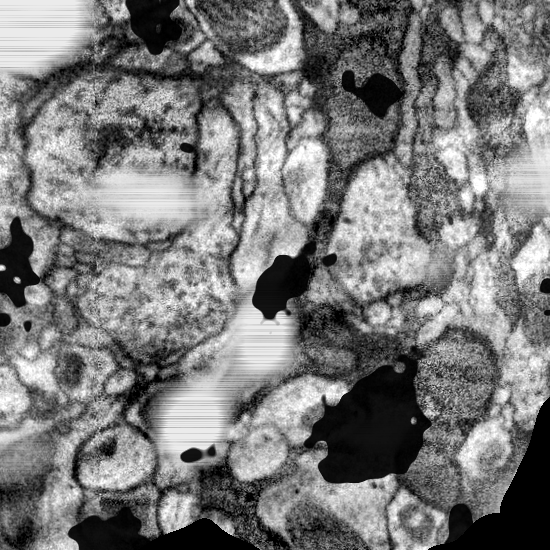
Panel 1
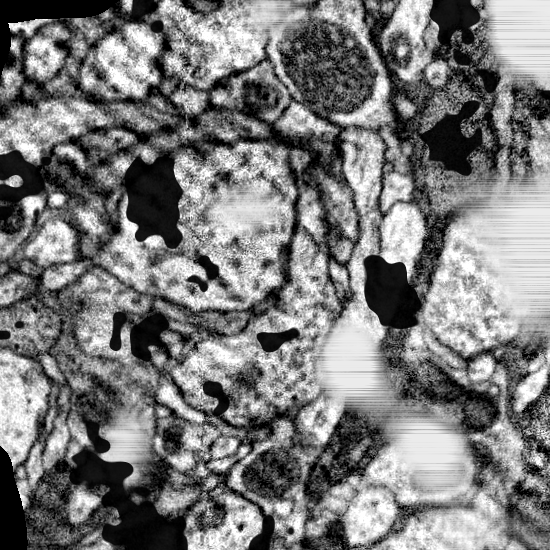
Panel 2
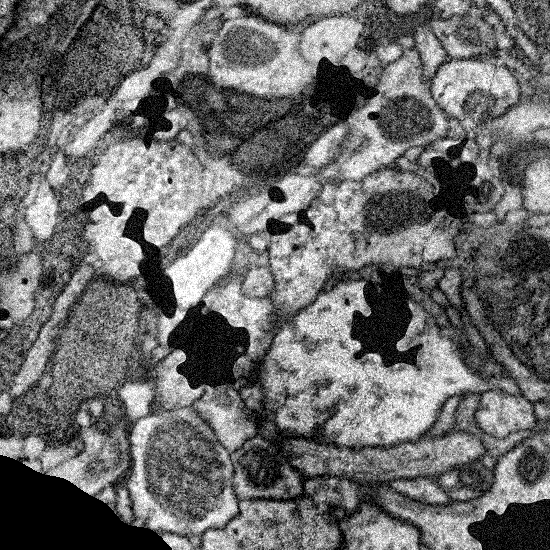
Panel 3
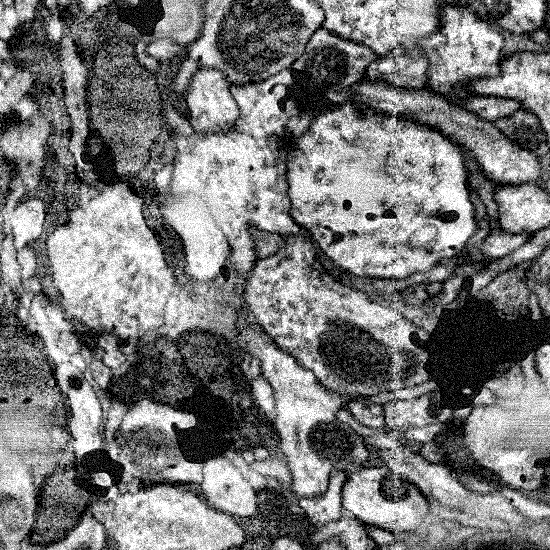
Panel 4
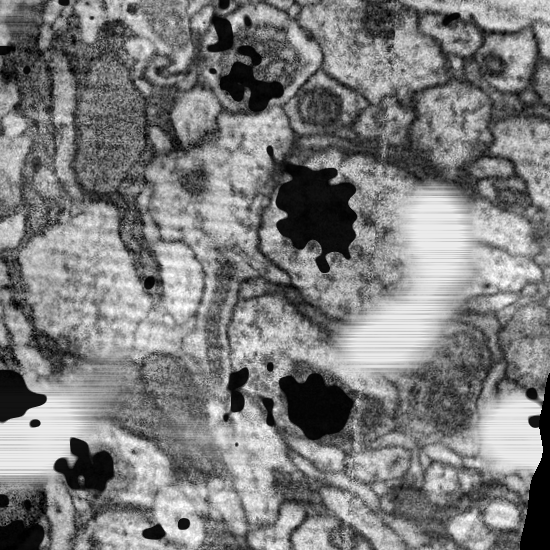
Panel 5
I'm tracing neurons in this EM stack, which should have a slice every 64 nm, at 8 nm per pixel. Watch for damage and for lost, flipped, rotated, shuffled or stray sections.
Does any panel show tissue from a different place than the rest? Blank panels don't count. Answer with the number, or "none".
none

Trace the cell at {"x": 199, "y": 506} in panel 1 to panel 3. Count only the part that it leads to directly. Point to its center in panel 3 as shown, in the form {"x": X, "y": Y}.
{"x": 432, "y": 54}

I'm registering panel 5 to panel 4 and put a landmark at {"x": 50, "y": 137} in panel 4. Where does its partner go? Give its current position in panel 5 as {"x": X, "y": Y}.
{"x": 36, "y": 153}

